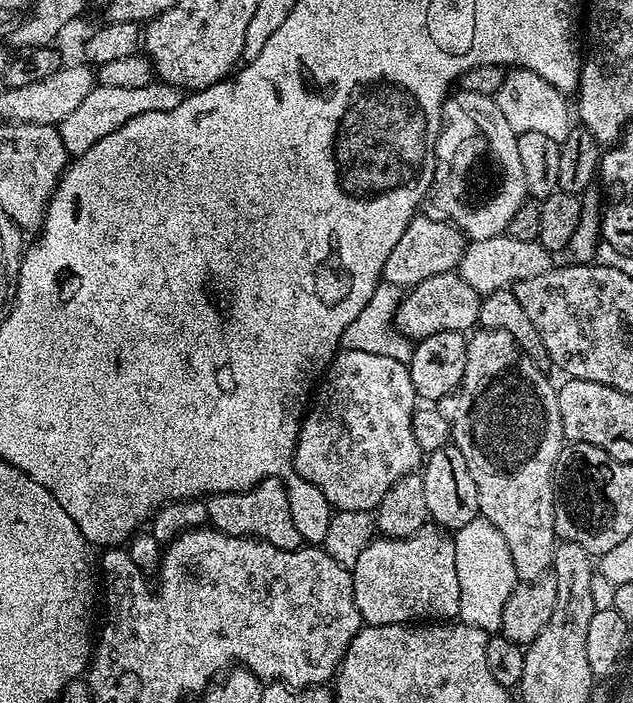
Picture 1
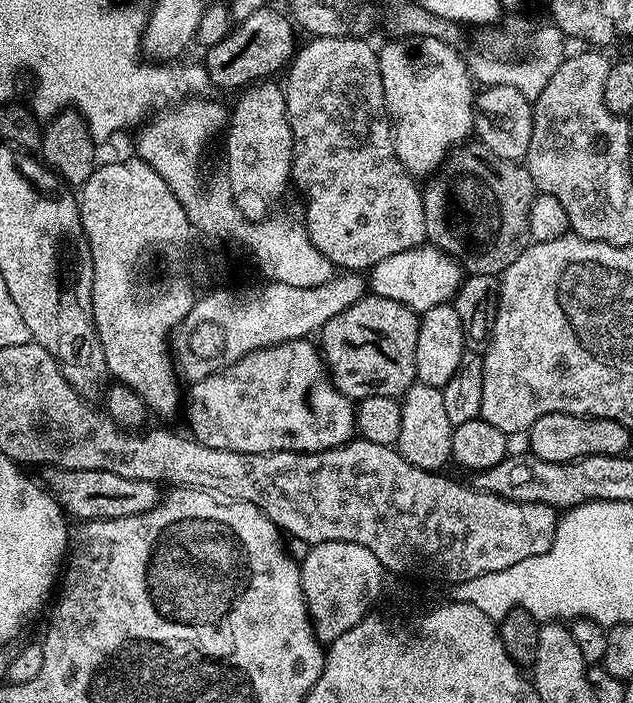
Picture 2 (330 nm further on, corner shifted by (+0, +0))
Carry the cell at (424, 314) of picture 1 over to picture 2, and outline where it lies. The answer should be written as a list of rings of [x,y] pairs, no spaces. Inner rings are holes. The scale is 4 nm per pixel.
[[[364,295],[321,328],[321,355],[333,384],[344,396],[356,402],[366,397],[403,397],[409,386],[417,381],[419,329],[419,315],[412,308],[381,295]]]

